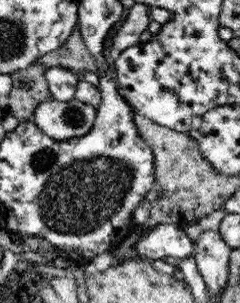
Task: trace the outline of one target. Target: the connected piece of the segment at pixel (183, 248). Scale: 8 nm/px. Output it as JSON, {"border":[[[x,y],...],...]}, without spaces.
{"border":[[[162,224],[150,228],[150,231],[141,230],[141,239],[135,243],[135,254],[139,256],[146,256],[146,258],[152,258],[153,260],[159,260],[163,256],[173,256],[173,258],[179,258],[183,260],[193,254],[195,254],[195,244],[182,227],[177,224]]]}

